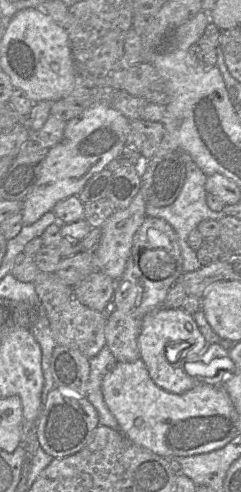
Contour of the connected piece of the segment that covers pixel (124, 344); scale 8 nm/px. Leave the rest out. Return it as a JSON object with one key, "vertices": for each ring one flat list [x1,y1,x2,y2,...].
{"vertices":[[146,216,133,237,132,248,122,276,115,282,111,308,106,313,106,345,117,362,133,362,140,359,138,335,144,317,163,303,168,291,183,271,182,253,177,235,172,226,161,218]]}

